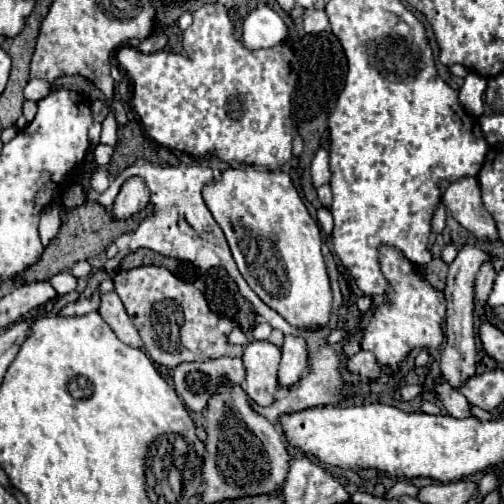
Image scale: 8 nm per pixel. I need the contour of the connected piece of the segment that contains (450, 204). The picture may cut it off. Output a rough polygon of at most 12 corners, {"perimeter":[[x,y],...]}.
{"perimeter":[[476,176],[450,184],[442,204],[478,240],[498,238]]}

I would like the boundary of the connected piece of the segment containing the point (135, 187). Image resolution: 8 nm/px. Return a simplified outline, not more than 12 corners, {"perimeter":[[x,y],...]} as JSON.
{"perimeter":[[140,176],[122,184],[110,208],[116,220],[142,212],[150,190]]}

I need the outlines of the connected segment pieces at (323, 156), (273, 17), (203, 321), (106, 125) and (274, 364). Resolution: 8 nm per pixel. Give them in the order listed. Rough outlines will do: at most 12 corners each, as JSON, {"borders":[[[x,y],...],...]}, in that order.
{"borders":[[[320,148],[310,172],[314,186],[330,182],[328,152]],[[270,6],[252,10],[244,20],[246,48],[272,48],[288,34]],[[170,270],[114,290],[146,354],[168,368],[242,356],[236,326]],[[110,112],[102,122],[100,144],[116,146],[116,120]],[[266,340],[244,346],[246,394],[274,402],[280,348]]]}

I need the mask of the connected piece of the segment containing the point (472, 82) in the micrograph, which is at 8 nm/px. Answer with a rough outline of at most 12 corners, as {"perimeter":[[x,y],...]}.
{"perimeter":[[470,72],[458,100],[472,116],[480,116],[486,80]]}

